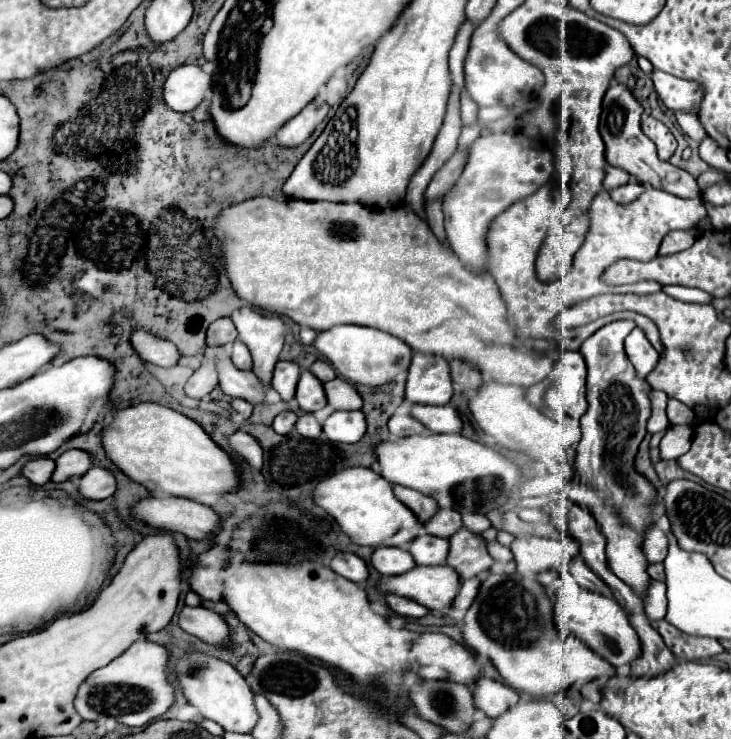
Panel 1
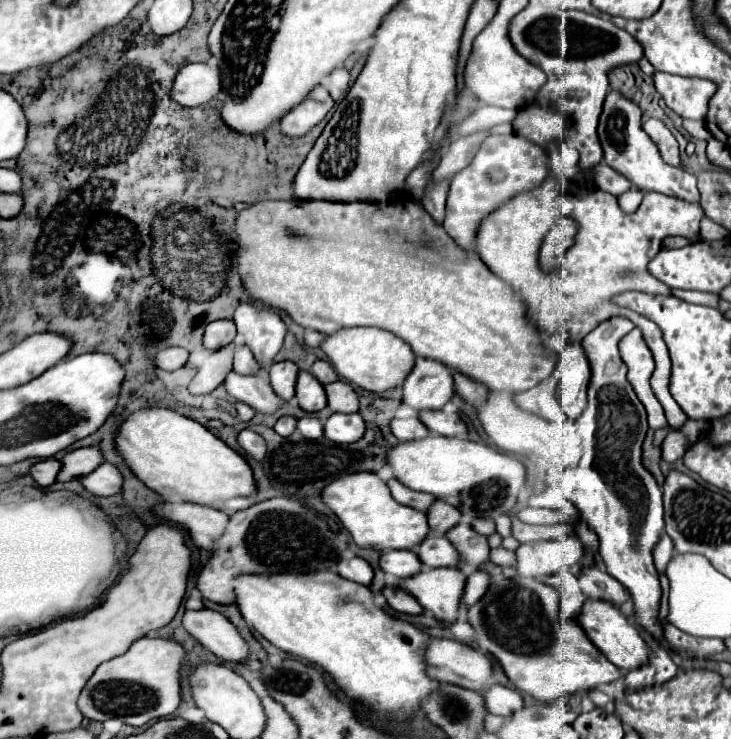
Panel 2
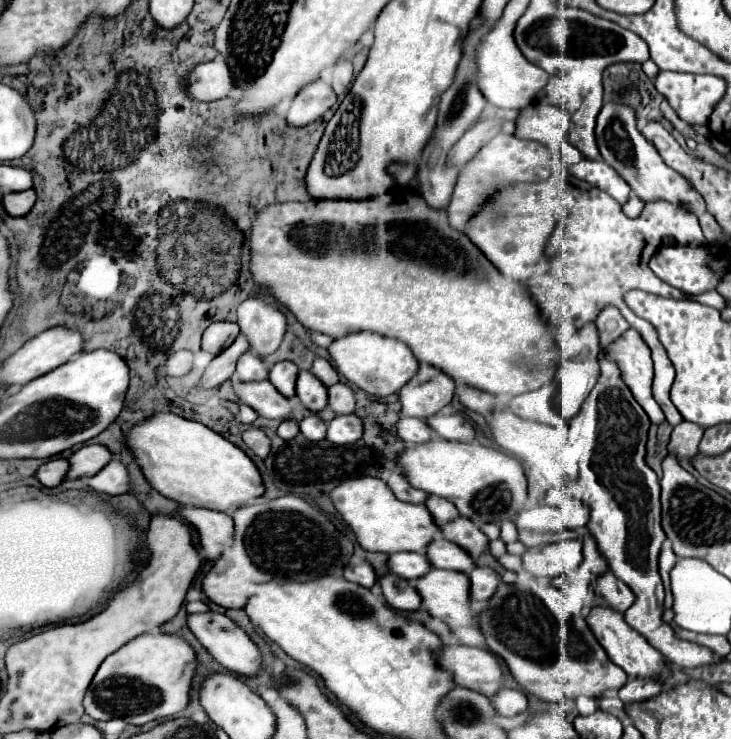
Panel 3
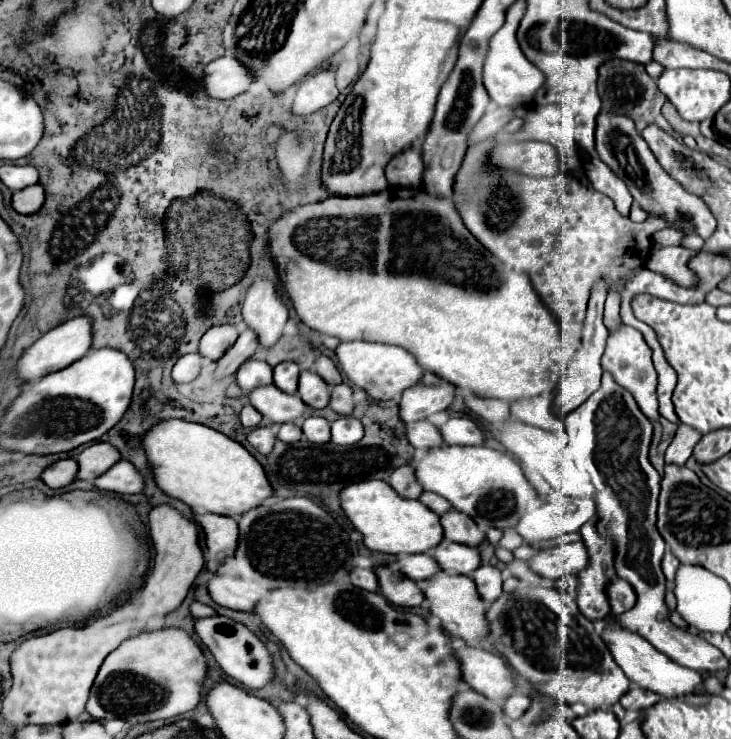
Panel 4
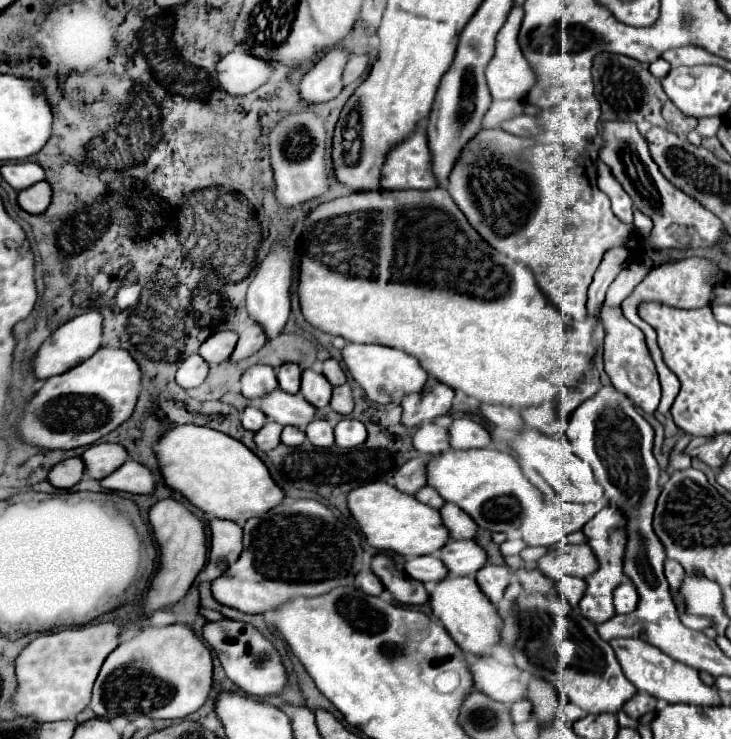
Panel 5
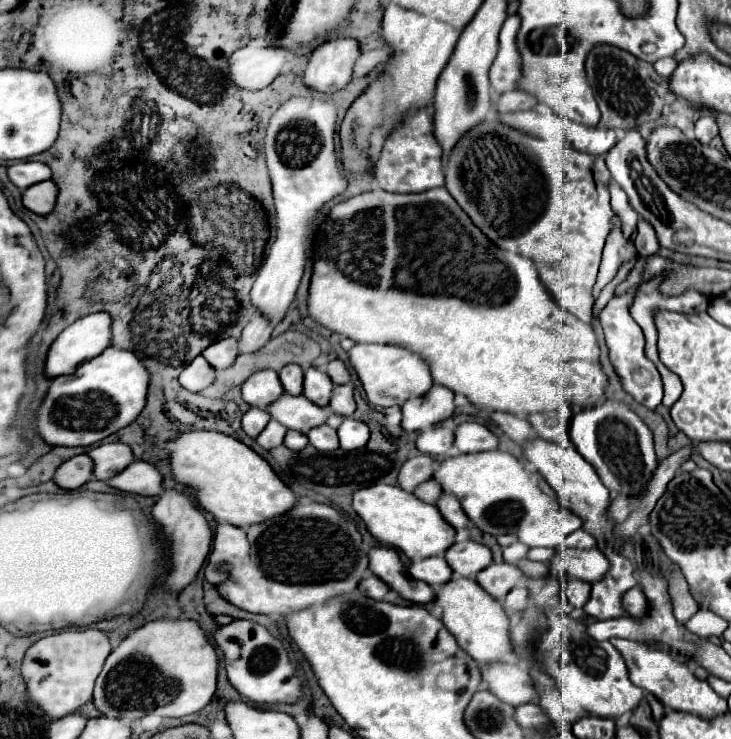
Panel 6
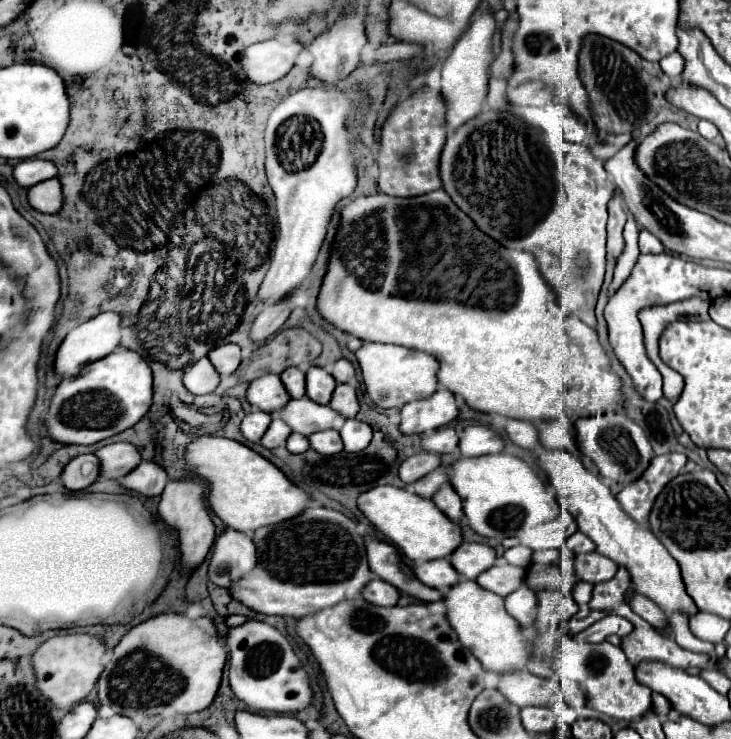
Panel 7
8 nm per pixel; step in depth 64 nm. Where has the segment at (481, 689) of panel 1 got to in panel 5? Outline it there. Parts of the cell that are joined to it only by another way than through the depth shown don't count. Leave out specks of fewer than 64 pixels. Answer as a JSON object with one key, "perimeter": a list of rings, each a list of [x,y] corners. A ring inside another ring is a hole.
{"perimeter":[[[522,698],[522,700],[516,700],[510,704],[510,716],[514,722],[526,722],[532,718],[532,704],[530,700]]]}

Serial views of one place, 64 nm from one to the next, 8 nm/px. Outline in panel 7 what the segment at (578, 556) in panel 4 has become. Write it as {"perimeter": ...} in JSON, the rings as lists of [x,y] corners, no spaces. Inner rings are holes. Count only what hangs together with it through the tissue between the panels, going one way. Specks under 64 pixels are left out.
{"perimeter":[[[588,552],[588,554],[576,554],[574,558],[572,558],[572,570],[574,570],[574,574],[580,578],[580,580],[584,580],[584,582],[590,582],[590,584],[598,584],[598,582],[606,582],[606,580],[610,580],[614,574],[616,574],[616,570],[618,570],[618,566],[612,562],[612,560],[608,560],[606,556],[600,556],[598,552]]]}

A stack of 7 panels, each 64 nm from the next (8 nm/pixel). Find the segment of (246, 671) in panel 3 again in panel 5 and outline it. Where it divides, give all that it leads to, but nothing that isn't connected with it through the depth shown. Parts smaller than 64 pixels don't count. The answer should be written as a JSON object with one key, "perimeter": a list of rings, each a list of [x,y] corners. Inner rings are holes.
{"perimeter":[[[224,618],[220,622],[206,622],[202,626],[202,636],[216,652],[226,676],[234,684],[238,684],[248,696],[280,694],[286,686],[286,672],[280,662],[280,654],[254,626]]]}

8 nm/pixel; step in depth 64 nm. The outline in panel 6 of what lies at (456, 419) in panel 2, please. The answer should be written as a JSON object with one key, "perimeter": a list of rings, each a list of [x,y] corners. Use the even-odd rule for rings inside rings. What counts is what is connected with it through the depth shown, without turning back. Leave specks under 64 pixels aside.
{"perimeter":[[[462,422],[462,424],[458,424],[458,428],[454,432],[454,446],[462,454],[486,452],[486,450],[498,448],[498,438],[482,424]]]}

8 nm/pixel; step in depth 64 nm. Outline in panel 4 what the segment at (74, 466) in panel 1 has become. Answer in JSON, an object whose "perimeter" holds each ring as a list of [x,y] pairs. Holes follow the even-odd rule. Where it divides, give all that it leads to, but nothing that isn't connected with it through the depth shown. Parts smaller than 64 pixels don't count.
{"perimeter":[[[96,442],[88,448],[84,448],[78,456],[78,480],[94,480],[100,474],[104,474],[110,466],[114,466],[120,460],[120,452],[112,444]]]}

